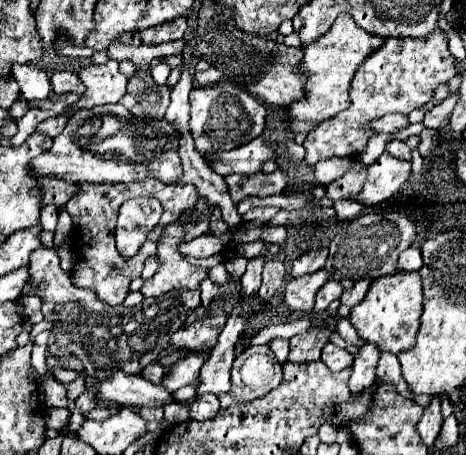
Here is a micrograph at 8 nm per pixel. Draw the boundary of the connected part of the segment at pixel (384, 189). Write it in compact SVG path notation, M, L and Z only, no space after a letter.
M383 152L369 166L369 176L365 180L363 192L355 200L361 200L365 204L385 202L403 190L409 176L411 176L411 162L397 160L395 156Z

